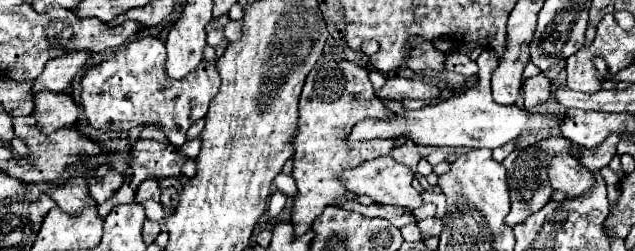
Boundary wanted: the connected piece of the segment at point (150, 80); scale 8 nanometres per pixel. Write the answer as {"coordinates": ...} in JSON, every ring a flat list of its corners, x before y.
{"coordinates":[[139,38,109,56,109,60,83,74,81,104,91,126,101,130,127,132,139,124,159,124,165,128,173,146,185,142,187,128,207,114,209,102,219,92,219,72,213,64,203,62,183,80,173,80,165,72,165,50,159,38]]}

